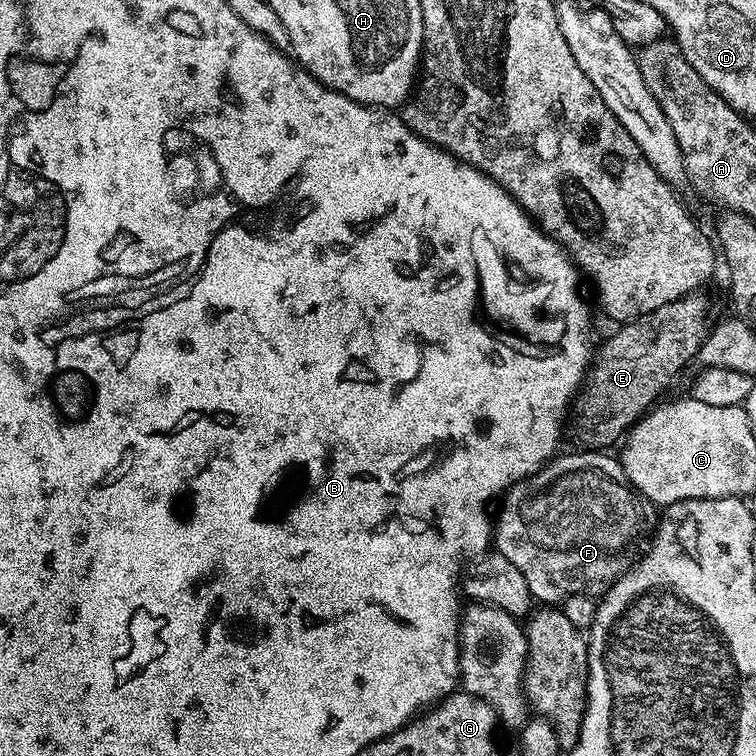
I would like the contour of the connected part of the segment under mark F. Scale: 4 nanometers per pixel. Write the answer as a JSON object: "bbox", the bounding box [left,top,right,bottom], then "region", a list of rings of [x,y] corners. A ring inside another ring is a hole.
{"bbox":[494,450,650,606],"region":[[[604,450],[575,451],[576,452],[568,453],[565,451],[563,454],[557,455],[555,458],[549,460],[535,476],[517,483],[515,487],[503,497],[502,505],[504,504],[504,509],[501,510],[500,516],[498,512],[494,520],[495,551],[502,553],[506,558],[510,558],[510,562],[514,562],[514,566],[518,566],[518,570],[522,570],[522,578],[526,578],[526,586],[530,590],[533,601],[539,602],[544,606],[563,605],[567,596],[578,596],[584,593],[596,598],[607,592],[608,587],[629,567],[630,560],[627,560],[627,556],[628,551],[632,548],[632,543],[648,528],[648,511],[650,511],[650,505],[648,501],[633,488],[631,482],[628,480],[627,474],[624,472],[624,467],[620,465],[619,459]]]}

